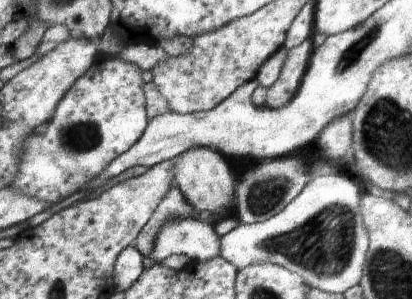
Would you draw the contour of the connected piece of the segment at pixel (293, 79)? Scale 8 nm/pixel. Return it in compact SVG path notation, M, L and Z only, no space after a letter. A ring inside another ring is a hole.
M307 38L302 44L288 51L280 76L267 89L266 107L274 110L282 108L298 94L314 50L312 38Z

